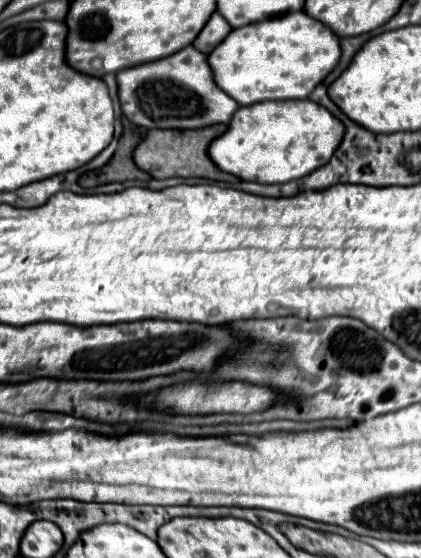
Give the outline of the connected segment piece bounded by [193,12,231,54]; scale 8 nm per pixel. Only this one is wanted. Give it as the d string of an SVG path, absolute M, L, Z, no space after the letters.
M215 12L209 22L205 24L205 28L199 32L199 36L195 38L193 46L201 52L211 52L217 44L221 44L221 40L231 32L231 26L227 24L227 20L223 20L223 16L219 12Z

